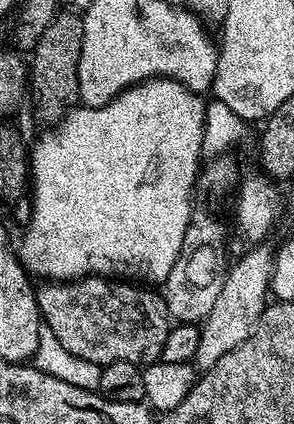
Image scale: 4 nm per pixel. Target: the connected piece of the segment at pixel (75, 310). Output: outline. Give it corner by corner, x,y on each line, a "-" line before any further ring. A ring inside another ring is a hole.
99,275
41,285
36,289
40,316
70,355
101,367
119,361
147,367
160,360
170,318
168,305
155,288

